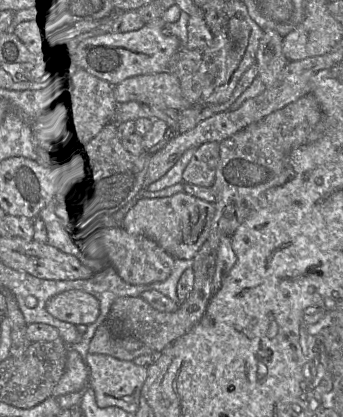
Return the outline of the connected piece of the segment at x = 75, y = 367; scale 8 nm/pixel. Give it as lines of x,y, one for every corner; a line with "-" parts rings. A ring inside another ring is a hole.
68,347
65,372
52,392
53,397
60,397
85,389
88,386
89,369
81,355

